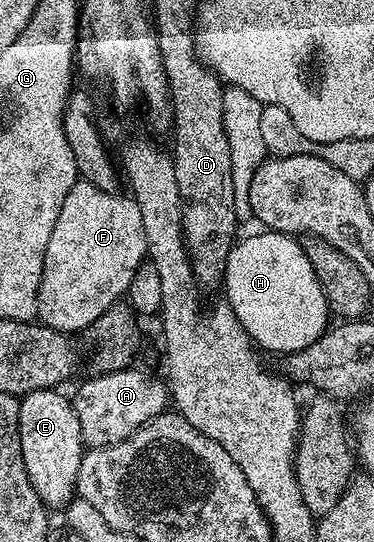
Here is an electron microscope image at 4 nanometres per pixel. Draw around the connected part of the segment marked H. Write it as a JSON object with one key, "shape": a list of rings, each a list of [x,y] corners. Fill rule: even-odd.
{"shape":[[[260,230],[256,240],[252,236],[243,240],[244,237],[239,241],[238,246],[233,246],[230,250],[224,271],[222,292],[228,295],[225,296],[226,302],[234,310],[238,322],[242,322],[242,326],[248,331],[249,338],[265,353],[268,351],[283,354],[302,350],[312,343],[315,337],[324,335],[330,324],[328,300],[318,282],[314,266],[304,252],[303,243],[295,235],[271,230]]]}

